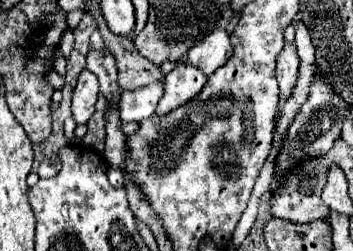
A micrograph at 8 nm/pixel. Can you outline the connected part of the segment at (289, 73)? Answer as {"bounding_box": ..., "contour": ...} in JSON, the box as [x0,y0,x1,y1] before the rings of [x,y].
{"bounding_box":[276,43,300,103],"contour":[[[286,43],[284,51],[278,55],[276,63],[278,63],[276,77],[280,83],[280,103],[284,103],[284,99],[288,99],[288,95],[292,93],[292,87],[296,85],[296,75],[298,75],[298,65],[300,65],[294,45]]]}

